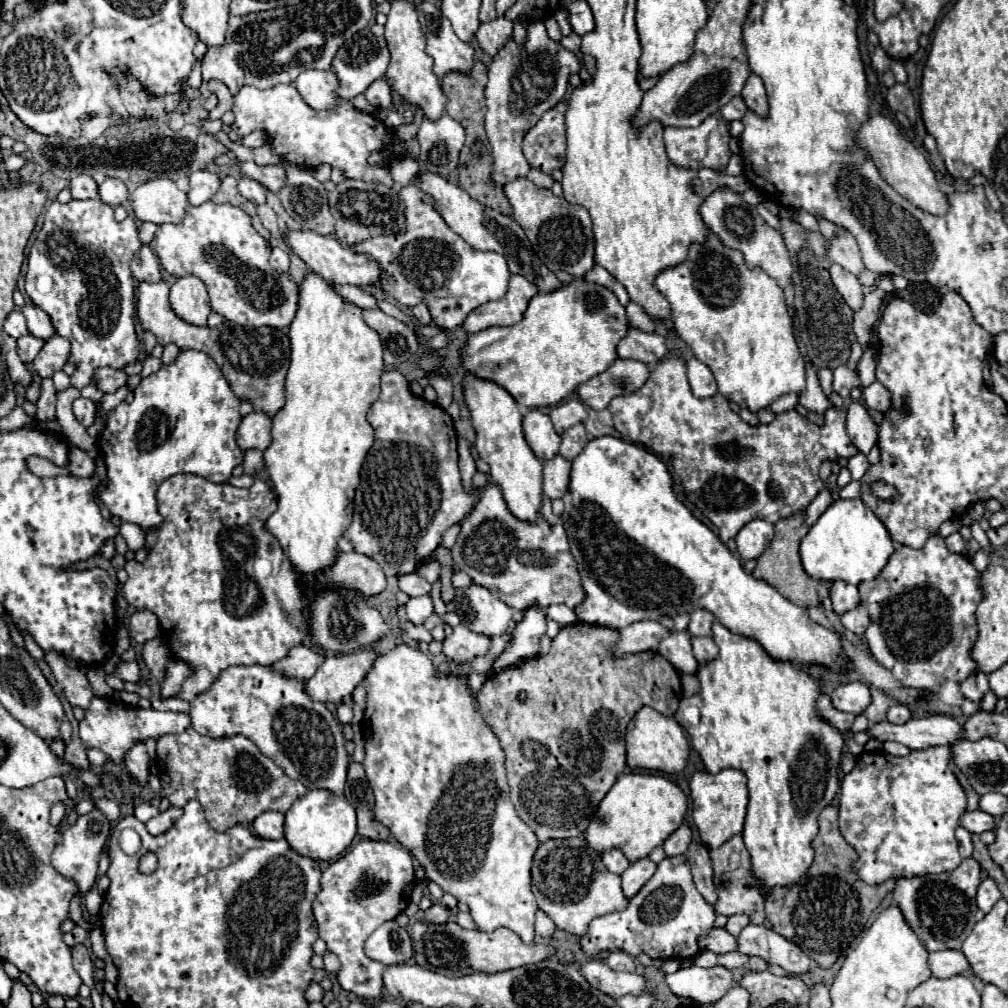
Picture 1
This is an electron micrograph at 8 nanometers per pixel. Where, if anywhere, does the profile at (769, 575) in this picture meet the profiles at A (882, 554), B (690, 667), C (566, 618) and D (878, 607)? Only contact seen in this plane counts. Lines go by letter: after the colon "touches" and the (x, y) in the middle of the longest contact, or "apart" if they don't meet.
A: touches (799, 556)
B: apart
C: apart
D: apart

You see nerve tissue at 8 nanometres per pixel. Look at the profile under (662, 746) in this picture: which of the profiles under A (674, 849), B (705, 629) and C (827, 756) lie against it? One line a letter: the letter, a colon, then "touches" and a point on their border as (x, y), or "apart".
A: apart
B: apart
C: touches (682, 728)

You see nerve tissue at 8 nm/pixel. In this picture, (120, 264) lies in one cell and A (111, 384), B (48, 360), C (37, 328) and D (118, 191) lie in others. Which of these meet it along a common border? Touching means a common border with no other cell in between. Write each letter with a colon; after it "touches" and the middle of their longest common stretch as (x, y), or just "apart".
A: touches (105, 366)
B: touches (68, 343)
C: touches (47, 315)
D: touches (105, 203)

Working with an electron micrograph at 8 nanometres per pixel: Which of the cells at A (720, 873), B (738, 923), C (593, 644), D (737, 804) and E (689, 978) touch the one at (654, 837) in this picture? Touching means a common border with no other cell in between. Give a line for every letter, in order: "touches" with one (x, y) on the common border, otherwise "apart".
A: apart
B: apart
C: touches (602, 799)
D: touches (689, 806)
E: apart

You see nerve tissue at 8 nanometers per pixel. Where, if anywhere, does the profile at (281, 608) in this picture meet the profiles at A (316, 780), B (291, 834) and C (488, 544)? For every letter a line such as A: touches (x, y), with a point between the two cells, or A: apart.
A: touches (225, 669)
B: apart
C: apart

